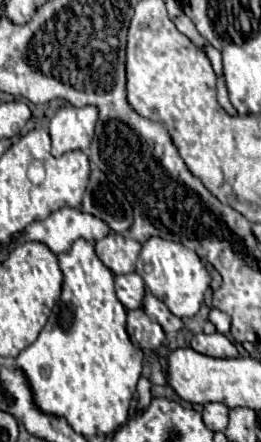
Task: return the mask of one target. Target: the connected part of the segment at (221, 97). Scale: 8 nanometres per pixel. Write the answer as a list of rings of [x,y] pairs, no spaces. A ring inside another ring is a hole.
[[[218,78],[218,104],[220,104],[230,116],[236,116],[236,110],[234,110],[234,106],[232,106],[230,100],[228,100],[228,90],[226,90],[226,84],[224,84],[224,78]]]

